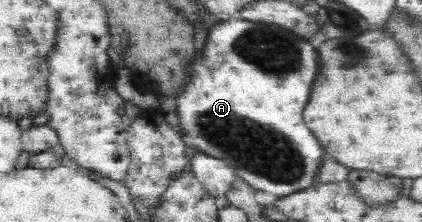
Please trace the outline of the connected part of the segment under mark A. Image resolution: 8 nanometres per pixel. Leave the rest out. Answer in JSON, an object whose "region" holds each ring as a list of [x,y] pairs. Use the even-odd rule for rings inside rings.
{"region":[[[224,17],[224,22],[208,34],[203,59],[192,68],[191,85],[176,98],[180,122],[186,134],[181,136],[183,141],[197,146],[200,153],[226,161],[238,177],[267,196],[283,197],[310,188],[320,180],[319,172],[326,152],[307,127],[303,110],[322,66],[319,50],[311,41],[286,27]]]}

